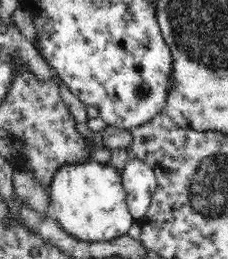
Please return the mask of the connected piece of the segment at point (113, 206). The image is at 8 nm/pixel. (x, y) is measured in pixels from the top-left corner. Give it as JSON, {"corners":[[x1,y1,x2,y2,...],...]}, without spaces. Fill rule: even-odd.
{"corners":[[94,160,62,166,50,183,47,215,82,242,105,242,123,236,136,219,129,212,127,193,120,175,114,166]]}

